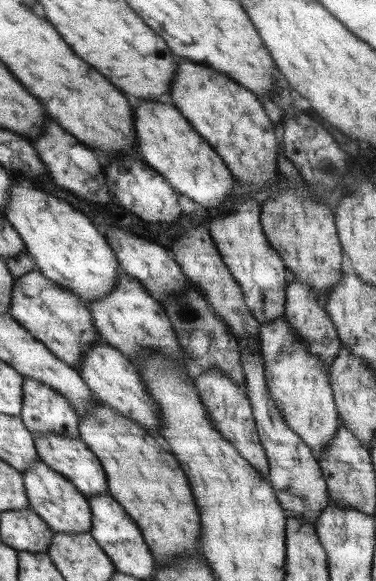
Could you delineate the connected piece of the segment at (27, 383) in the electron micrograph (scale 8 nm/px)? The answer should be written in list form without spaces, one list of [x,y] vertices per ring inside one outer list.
[[[23,376],[20,418],[33,436],[55,434],[79,438],[79,417],[69,402],[55,390]]]

